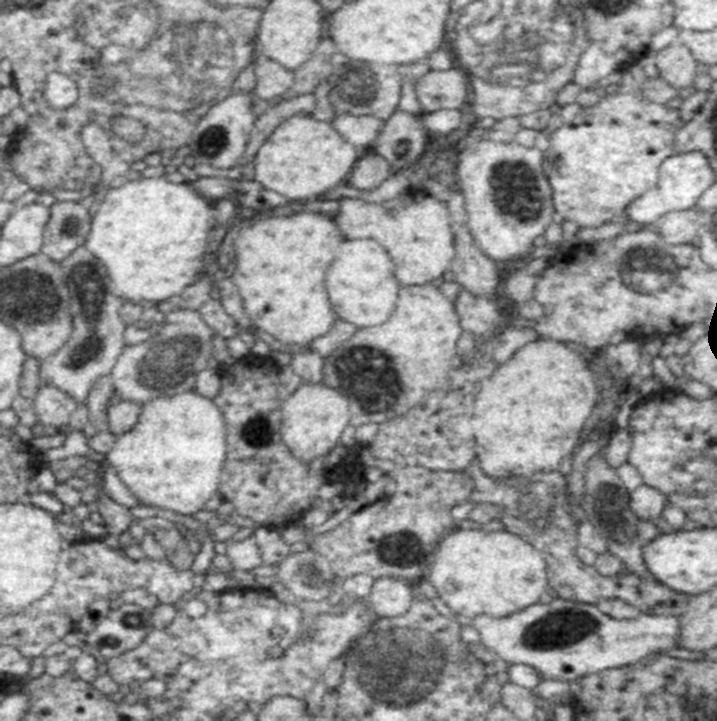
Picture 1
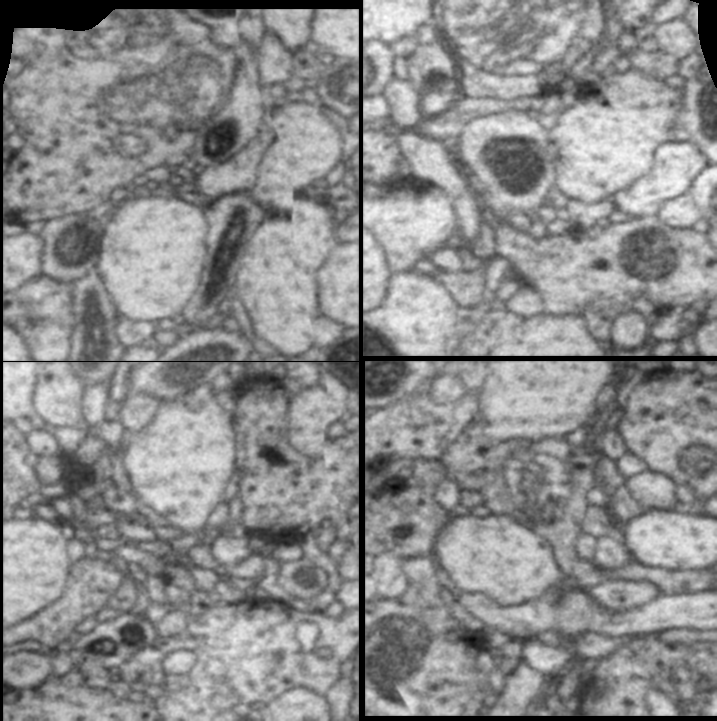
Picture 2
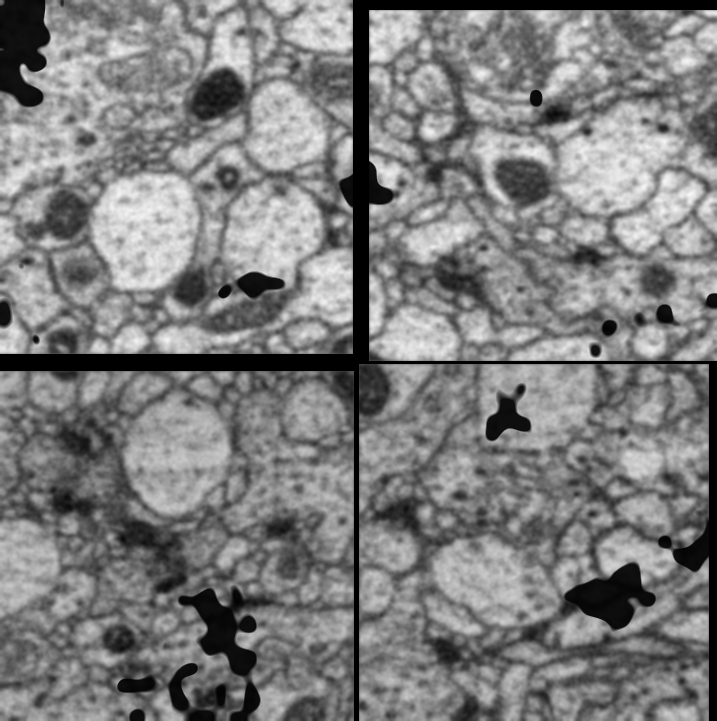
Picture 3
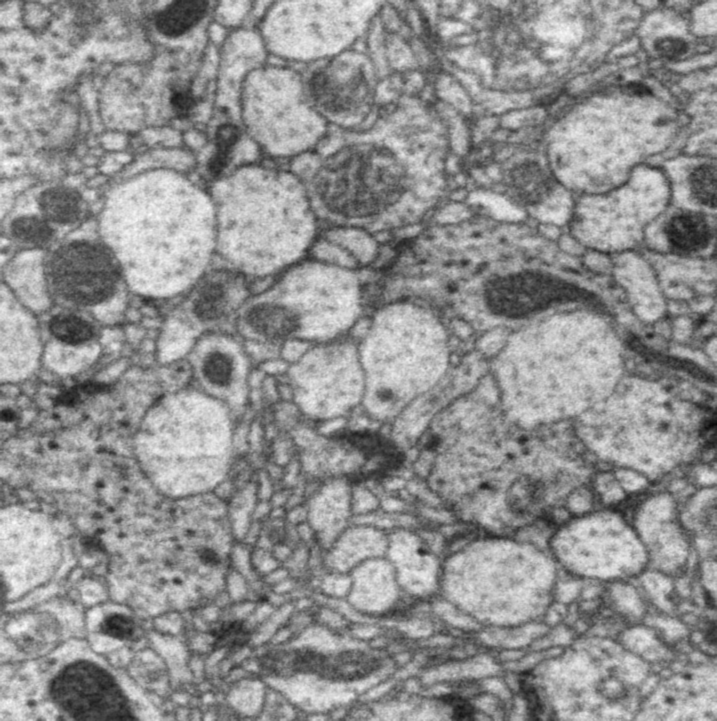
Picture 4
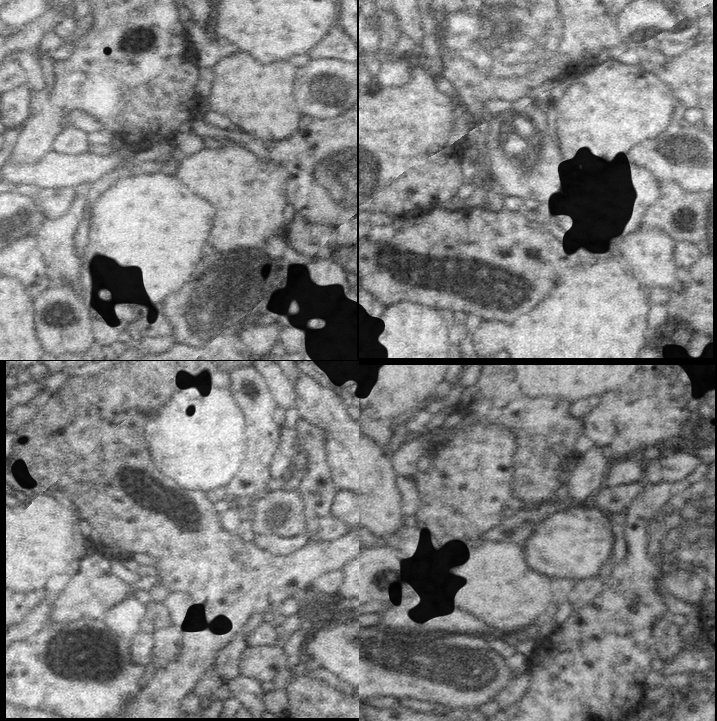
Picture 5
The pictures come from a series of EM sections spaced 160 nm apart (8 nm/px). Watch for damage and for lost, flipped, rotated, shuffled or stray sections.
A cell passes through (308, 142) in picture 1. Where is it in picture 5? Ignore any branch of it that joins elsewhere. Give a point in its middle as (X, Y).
(259, 99)

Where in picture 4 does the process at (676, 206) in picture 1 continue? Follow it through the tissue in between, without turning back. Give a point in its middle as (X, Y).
(614, 223)

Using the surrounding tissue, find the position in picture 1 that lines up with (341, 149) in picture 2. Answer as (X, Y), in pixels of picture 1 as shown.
(341, 151)

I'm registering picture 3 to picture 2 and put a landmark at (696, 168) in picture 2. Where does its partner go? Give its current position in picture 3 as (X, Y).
(705, 193)

